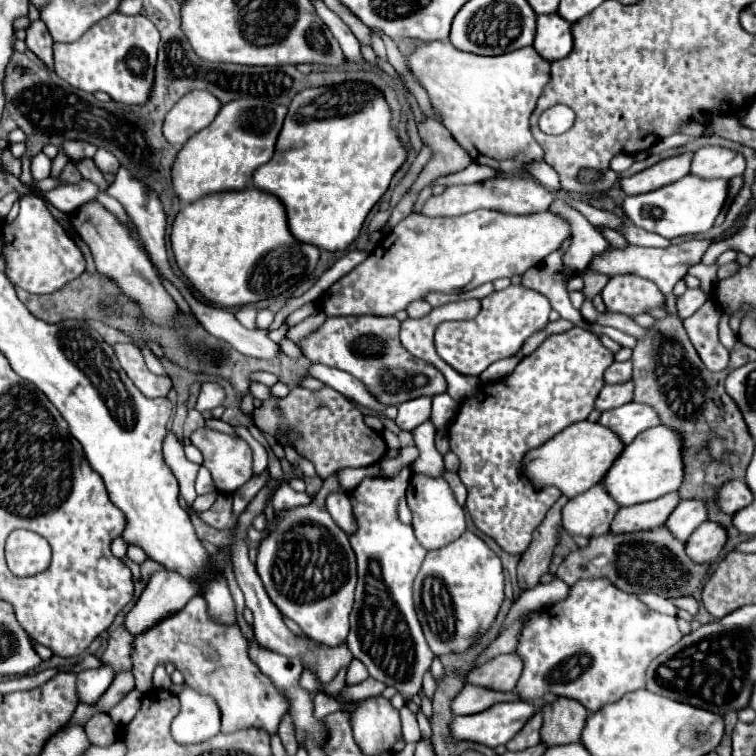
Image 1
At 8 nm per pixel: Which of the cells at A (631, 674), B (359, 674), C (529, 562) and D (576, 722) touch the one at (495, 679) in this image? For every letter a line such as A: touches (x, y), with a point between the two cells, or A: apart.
A: touches (522, 668)
B: apart
C: apart
D: apart

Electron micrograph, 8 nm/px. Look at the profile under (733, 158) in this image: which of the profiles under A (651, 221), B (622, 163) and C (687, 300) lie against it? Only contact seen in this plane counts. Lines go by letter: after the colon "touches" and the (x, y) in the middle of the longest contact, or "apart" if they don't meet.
A: touches (709, 177)
B: apart
C: apart

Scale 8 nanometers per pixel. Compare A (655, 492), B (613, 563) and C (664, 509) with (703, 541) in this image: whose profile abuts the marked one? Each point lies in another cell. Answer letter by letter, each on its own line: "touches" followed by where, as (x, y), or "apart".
A: apart
B: touches (692, 559)
C: apart

